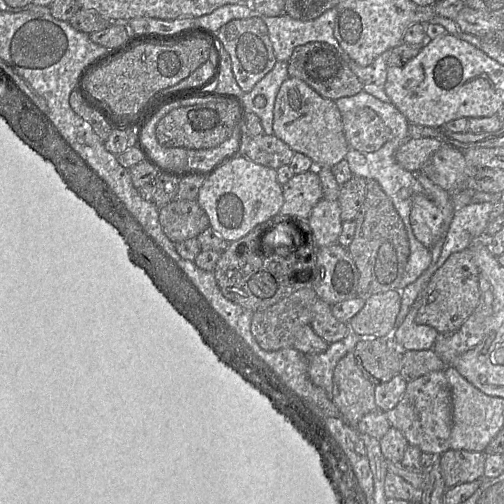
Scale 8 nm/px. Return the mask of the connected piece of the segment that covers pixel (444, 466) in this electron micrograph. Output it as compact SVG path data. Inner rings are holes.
M449 449L441 455L441 473L447 488L484 477L484 452Z

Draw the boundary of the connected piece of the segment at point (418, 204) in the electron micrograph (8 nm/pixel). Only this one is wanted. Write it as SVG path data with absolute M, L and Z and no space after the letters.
M427 195L412 199L410 222L415 237L427 248L443 235L443 214Z

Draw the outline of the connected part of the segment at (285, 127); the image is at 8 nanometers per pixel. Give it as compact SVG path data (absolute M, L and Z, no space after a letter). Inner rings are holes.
M288 77L276 95L273 111L273 133L294 152L308 156L316 167L332 168L346 158L349 150L342 113L333 100L323 98L304 81Z

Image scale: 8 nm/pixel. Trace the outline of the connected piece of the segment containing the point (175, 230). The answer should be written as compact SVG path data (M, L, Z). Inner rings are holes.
M174 199L160 208L159 220L167 237L174 243L198 238L210 220L197 200Z

